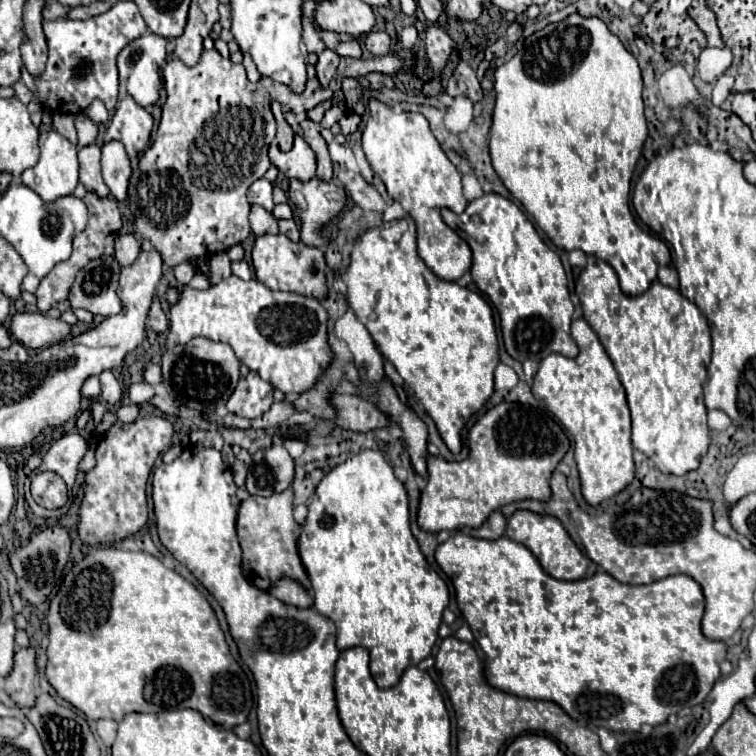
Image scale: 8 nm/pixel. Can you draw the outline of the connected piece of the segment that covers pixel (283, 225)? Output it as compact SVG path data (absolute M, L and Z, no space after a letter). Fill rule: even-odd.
M279 219L279 233L287 235L291 241L299 241L299 227L293 219Z

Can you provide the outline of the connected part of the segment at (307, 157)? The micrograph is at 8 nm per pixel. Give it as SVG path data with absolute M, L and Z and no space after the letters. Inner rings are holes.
M295 135L293 149L291 151L279 151L277 143L273 141L269 145L269 159L271 163L283 171L289 179L299 179L299 181L309 181L315 177L315 153L311 147L307 147L307 141L299 135Z

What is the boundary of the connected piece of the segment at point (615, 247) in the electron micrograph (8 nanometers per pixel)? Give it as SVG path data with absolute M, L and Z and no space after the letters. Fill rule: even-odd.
M569 15L533 33L513 59L495 69L495 111L489 131L493 169L535 219L540 232L565 251L581 249L610 264L625 295L641 295L657 279L661 265L669 265L669 247L643 231L631 215L631 177L647 139L643 115L643 81L637 59L625 49L599 17Z

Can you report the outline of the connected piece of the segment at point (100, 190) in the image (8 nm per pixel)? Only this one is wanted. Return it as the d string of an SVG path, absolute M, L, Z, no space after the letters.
M97 143L79 149L79 181L87 191L95 191L99 197L109 195L109 187L101 175L101 147Z

